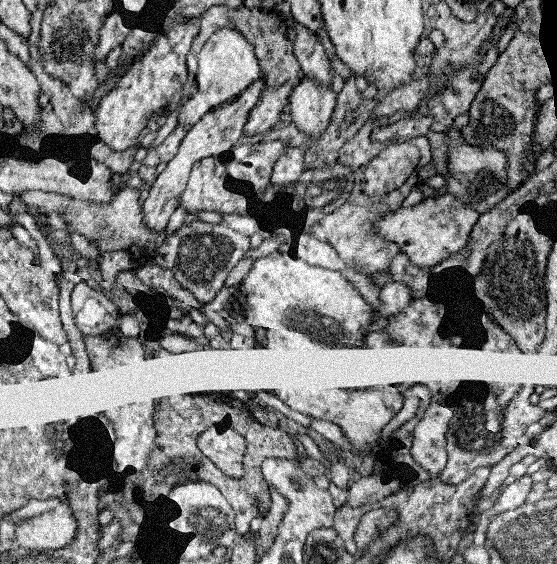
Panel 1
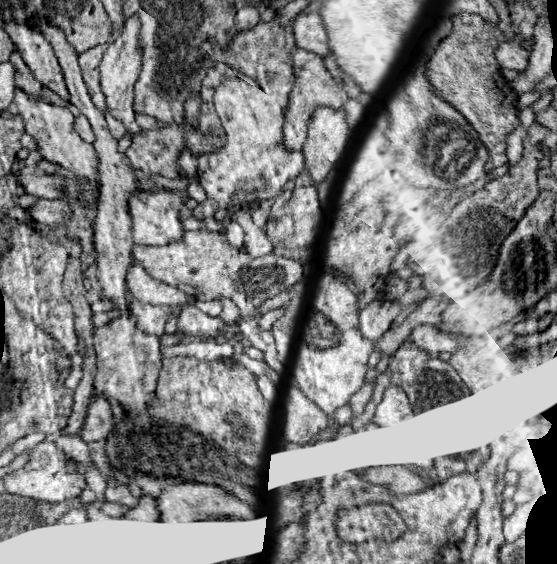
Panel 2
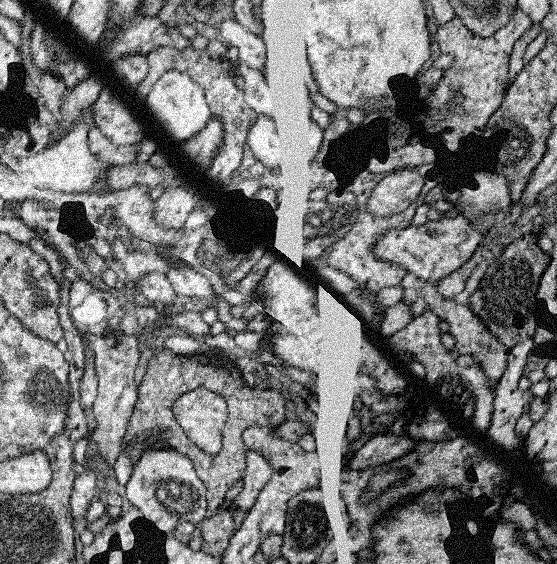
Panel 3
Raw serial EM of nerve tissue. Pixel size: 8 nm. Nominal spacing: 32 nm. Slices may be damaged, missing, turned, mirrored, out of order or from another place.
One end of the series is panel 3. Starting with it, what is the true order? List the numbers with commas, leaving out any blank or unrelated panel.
3, 1, 2

